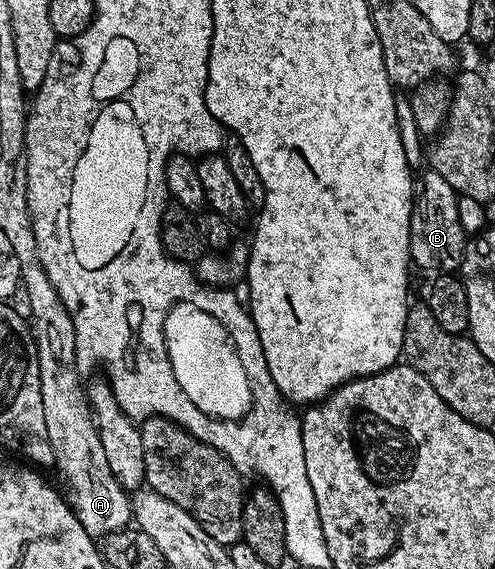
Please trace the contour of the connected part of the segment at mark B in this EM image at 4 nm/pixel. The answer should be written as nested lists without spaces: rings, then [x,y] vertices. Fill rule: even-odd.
[[[427,168],[422,174],[423,183],[418,183],[411,207],[411,261],[418,269],[435,270],[431,272],[458,271],[465,249],[465,233],[458,219],[460,195],[436,170]]]

